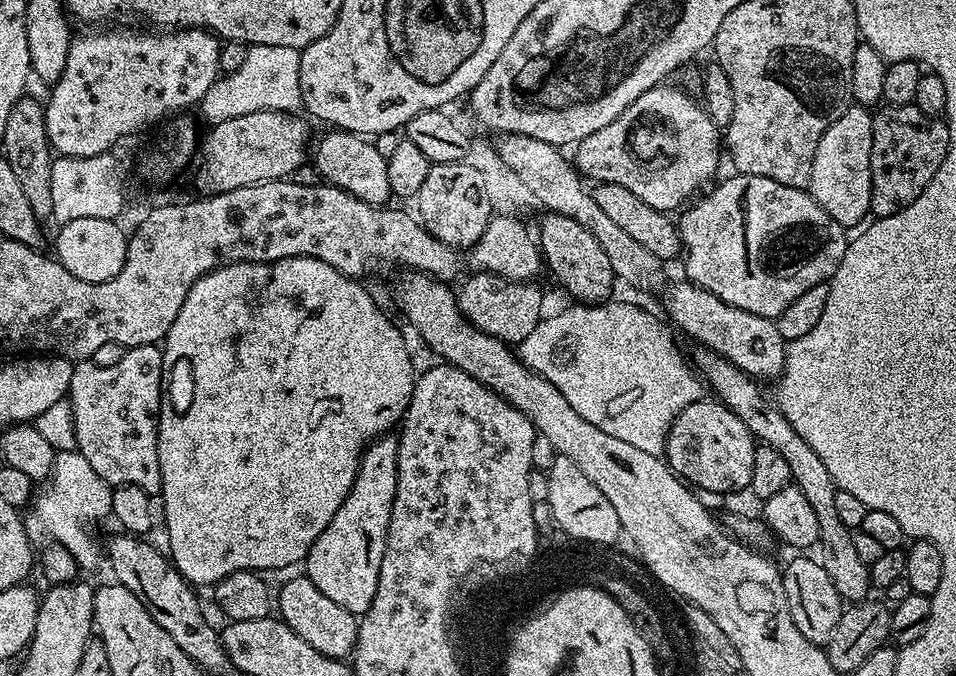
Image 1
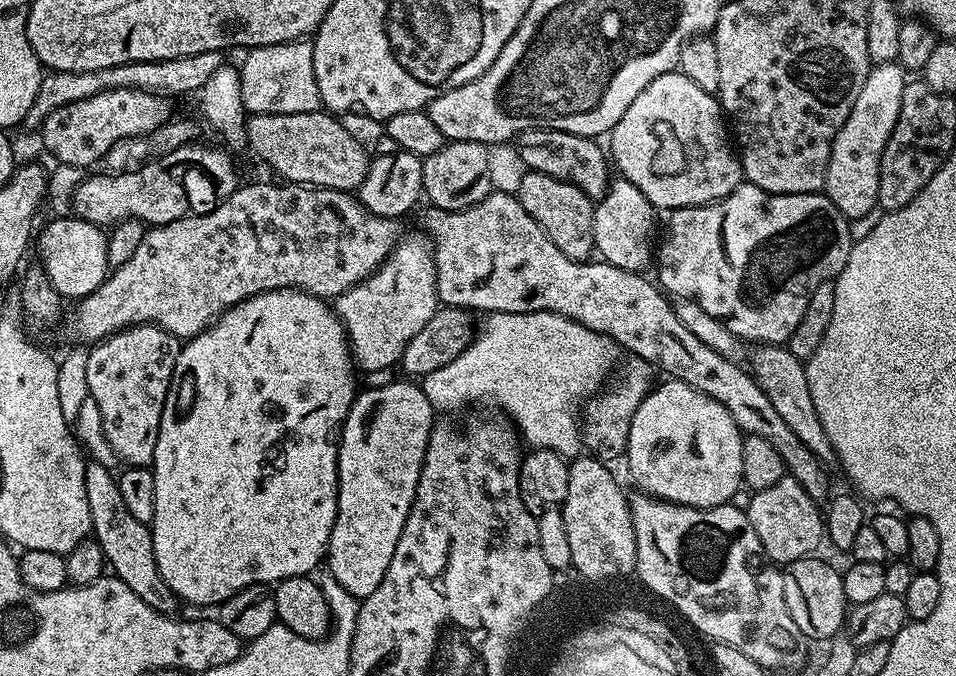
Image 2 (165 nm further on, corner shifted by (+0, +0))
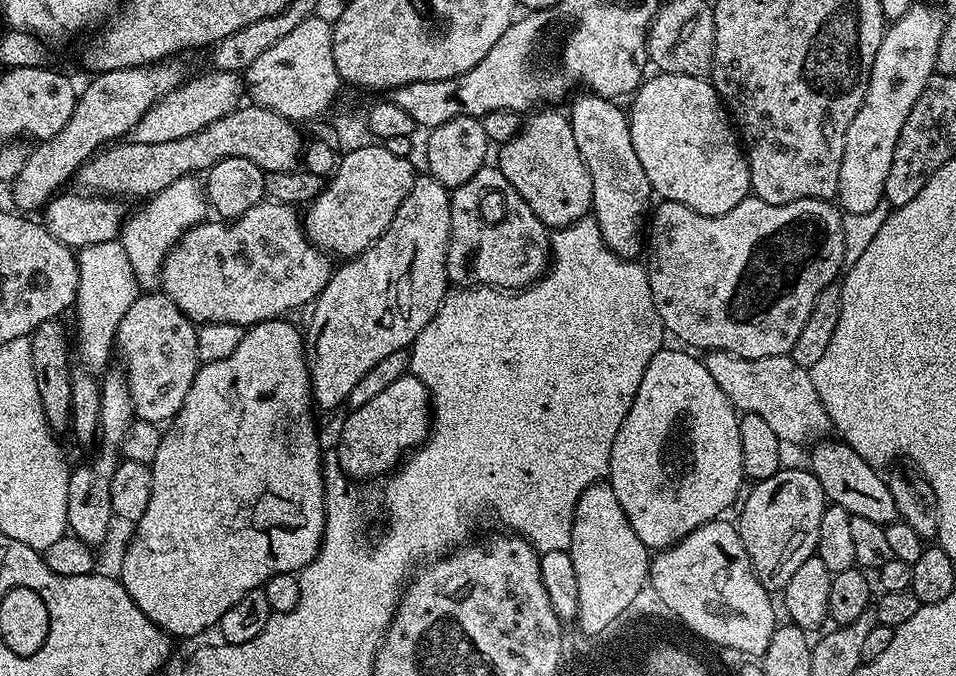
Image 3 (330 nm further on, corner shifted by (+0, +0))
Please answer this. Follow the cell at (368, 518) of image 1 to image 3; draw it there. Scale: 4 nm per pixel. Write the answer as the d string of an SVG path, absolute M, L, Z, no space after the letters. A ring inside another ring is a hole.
M411 374L400 376L398 382L390 382L390 386L370 398L366 406L353 408L347 414L340 428L340 445L335 445L334 451L340 457L345 474L357 481L368 480L371 476L387 477L409 453L423 444L432 427L428 391L424 383Z

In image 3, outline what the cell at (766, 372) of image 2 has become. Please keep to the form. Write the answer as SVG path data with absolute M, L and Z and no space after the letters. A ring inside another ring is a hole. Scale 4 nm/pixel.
M824 438L819 442L813 443L811 448L812 464L810 463L810 471L814 474L814 478L818 478L825 497L831 503L842 506L842 510L846 510L851 516L870 518L870 522L878 522L882 525L890 524L897 519L894 494L890 494L890 486L887 479L883 475L879 476L876 473L879 471L873 465L867 464L849 444L845 444L839 438Z

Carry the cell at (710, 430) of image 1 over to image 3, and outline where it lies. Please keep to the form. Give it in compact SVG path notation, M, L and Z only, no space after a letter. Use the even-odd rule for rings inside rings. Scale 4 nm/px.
M675 346L676 348L668 347L661 347L660 351L654 354L654 358L650 358L650 366L646 366L646 374L642 374L642 386L638 386L638 394L634 394L630 414L626 414L626 418L618 430L618 438L614 438L614 446L610 450L610 462L608 463L608 475L606 477L607 483L611 484L614 490L614 494L618 494L618 503L622 505L626 518L630 518L630 526L634 526L634 534L638 534L638 538L649 550L668 548L671 544L680 541L686 534L698 530L698 526L723 517L725 515L724 511L732 503L734 503L733 505L737 503L738 497L746 484L744 467L742 466L740 416L737 408L730 402L730 398L726 398L726 394L722 394L718 382L714 382L714 377L711 376L710 370L706 370L704 361L699 355L693 354L680 346Z

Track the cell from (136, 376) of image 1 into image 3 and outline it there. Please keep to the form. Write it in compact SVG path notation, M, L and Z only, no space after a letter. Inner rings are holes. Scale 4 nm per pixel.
M148 290L140 294L122 316L114 348L124 359L122 368L128 377L133 413L154 426L172 421L182 402L186 402L190 382L194 382L194 374L202 363L198 354L197 325L182 314L163 291Z

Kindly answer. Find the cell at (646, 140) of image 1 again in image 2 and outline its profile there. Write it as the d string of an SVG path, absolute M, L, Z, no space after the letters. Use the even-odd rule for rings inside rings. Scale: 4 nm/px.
M679 70L662 74L650 82L650 85L646 86L646 89L642 90L642 93L638 94L637 98L634 98L634 102L630 104L629 109L626 110L622 118L620 118L618 123L612 128L608 139L610 139L608 150L613 165L616 168L618 166L620 170L618 172L621 174L621 177L636 185L640 192L642 192L642 194L648 198L649 202L658 210L668 208L667 211L672 212L677 208L688 208L694 205L710 204L716 200L722 199L722 197L729 196L730 193L735 190L737 185L743 181L743 172L741 170L739 155L734 149L730 137L730 130L723 115L723 109L720 107L719 99L713 93L702 90L697 83L691 82L690 78L686 78L683 72Z

